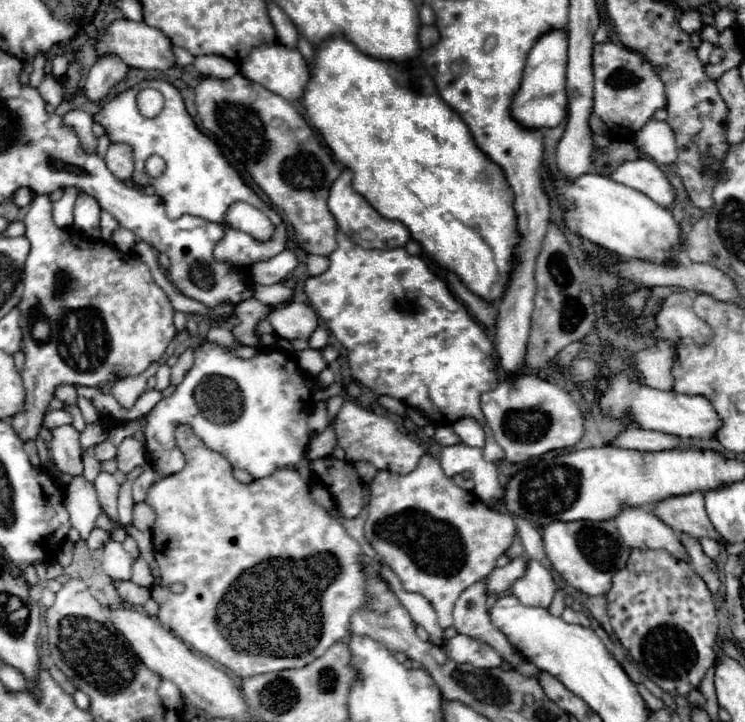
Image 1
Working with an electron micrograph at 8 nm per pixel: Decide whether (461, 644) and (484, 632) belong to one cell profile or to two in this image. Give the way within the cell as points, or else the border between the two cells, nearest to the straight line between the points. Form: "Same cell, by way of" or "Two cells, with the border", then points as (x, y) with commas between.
Two cells, with the border (458, 634), (468, 635), (468, 637), (475, 639), (475, 642), (486, 643), (487, 646), (493, 647), (502, 656), (504, 664)

